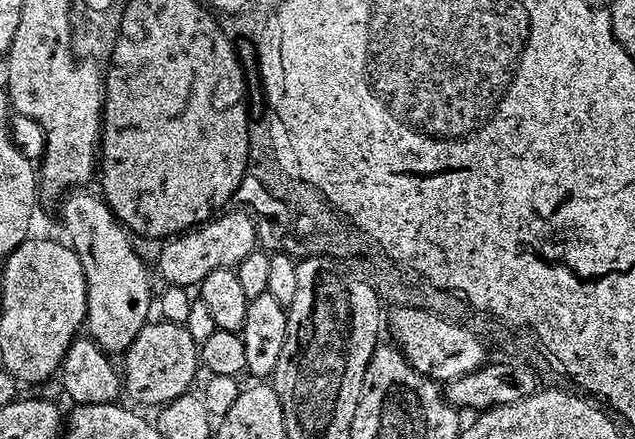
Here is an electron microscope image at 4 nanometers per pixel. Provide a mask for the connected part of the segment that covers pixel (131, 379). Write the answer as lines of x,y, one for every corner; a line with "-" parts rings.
156,320
152,326
144,325
134,338
135,343
126,347
127,359
121,367
126,397
131,397
143,406
162,408
195,386
195,373
201,370
201,350
197,342
191,339
187,328
174,322

